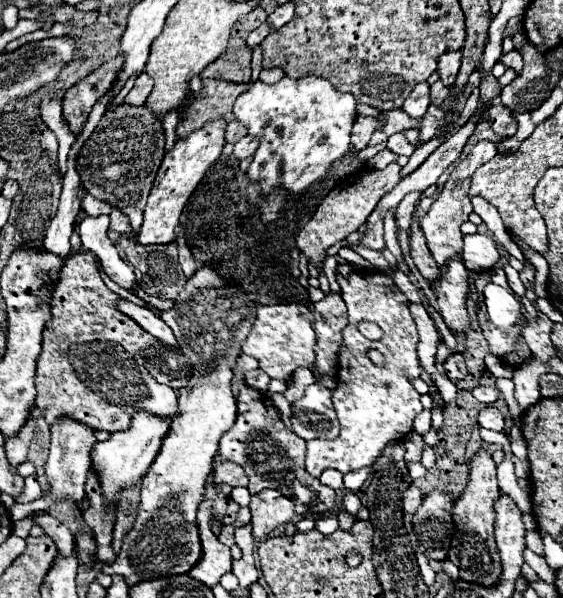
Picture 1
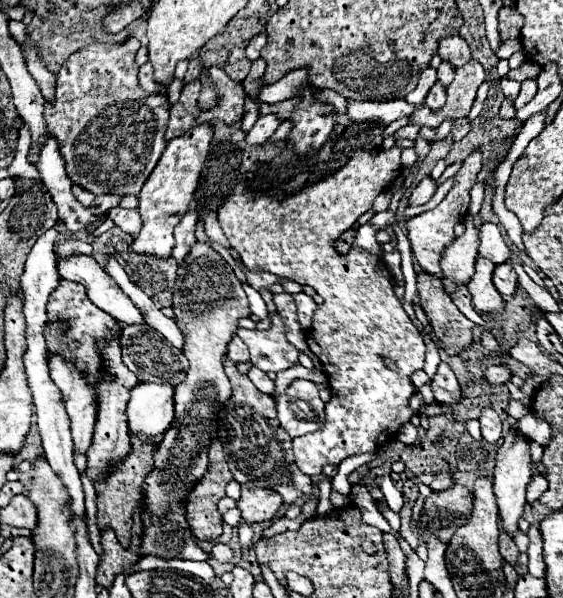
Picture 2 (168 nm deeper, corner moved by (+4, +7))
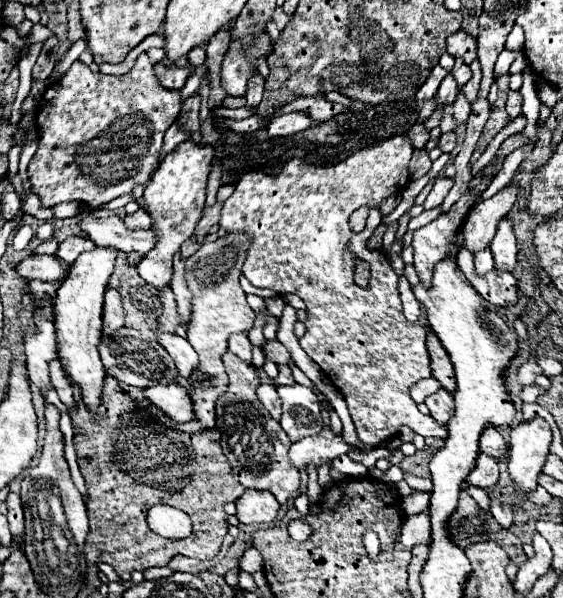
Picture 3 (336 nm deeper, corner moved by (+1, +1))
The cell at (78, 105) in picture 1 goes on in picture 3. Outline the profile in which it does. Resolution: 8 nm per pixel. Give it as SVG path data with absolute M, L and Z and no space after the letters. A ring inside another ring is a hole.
M141 53L135 67L121 77L93 73L87 65L75 61L57 83L47 87L35 109L39 149L31 159L27 173L33 193L41 199L41 207L55 207L63 201L81 201L95 209L131 193L137 185L147 185L157 167L163 135L175 123L181 101L181 91L165 89L159 83L147 53Z

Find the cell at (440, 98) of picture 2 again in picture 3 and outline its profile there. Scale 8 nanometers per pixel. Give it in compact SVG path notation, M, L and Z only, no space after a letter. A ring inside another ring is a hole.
M449 73L441 85L439 85L439 91L437 91L437 99L441 105L451 105L455 99L457 99L457 93L459 93L459 87L457 87L457 81L455 77Z

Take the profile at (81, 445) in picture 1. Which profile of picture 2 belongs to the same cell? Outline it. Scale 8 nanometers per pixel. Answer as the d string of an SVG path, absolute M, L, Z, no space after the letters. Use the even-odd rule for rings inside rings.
M50 353L48 365L50 365L50 377L60 389L66 413L70 417L74 451L86 455L88 447L92 445L94 421L98 411L92 399L92 389L84 383L80 371L76 371L76 367L72 367L72 363L66 363L60 355Z

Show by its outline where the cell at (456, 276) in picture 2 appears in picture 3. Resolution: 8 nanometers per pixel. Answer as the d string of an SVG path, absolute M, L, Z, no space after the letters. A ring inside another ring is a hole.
M509 183L507 187L499 189L491 199L479 201L467 215L463 223L463 235L465 235L465 247L471 249L471 253L477 253L479 249L487 247L491 239L497 233L497 225L505 215L513 209L517 201L519 185Z

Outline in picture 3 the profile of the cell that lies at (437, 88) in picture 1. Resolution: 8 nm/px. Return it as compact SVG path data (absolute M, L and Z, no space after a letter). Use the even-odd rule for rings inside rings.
M455 59L455 67L453 67L453 77L457 77L457 83L459 83L459 87L463 87L469 79L471 79L471 69L469 69L469 65L465 65L461 59Z

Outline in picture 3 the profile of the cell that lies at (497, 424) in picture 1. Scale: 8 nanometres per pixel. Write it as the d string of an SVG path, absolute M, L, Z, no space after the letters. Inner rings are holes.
M495 427L485 429L485 431L481 433L479 447L481 447L481 453L485 453L487 457L491 457L491 459L495 459L495 461L501 461L501 459L505 457L505 453L507 453L507 445L505 445L501 433L499 433Z

